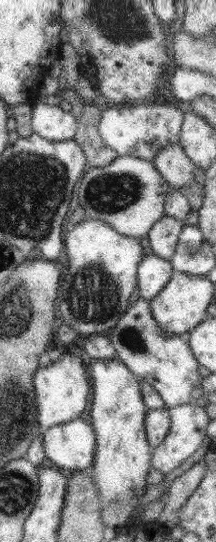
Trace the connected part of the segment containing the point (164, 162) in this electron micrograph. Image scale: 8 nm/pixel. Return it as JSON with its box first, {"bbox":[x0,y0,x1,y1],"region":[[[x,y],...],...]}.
{"bbox":[151,144,198,189],"region":[[[179,144],[164,146],[151,162],[160,175],[175,189],[196,182],[194,171],[198,167],[191,162]]]}

